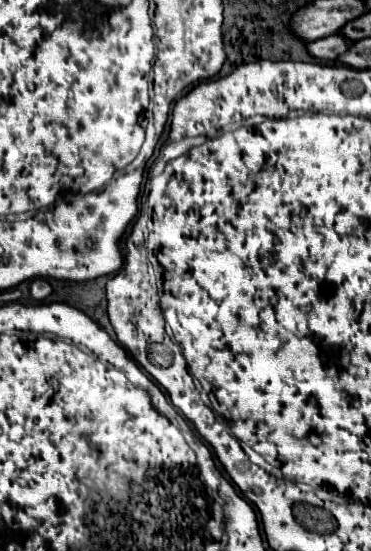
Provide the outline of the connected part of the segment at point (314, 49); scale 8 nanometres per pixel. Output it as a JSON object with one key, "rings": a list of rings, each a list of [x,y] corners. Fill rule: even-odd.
{"rings":[[[331,35],[331,37],[311,41],[307,45],[307,53],[315,59],[337,59],[337,55],[345,53],[349,49],[349,45],[351,45],[351,41],[347,41],[345,37]]]}

